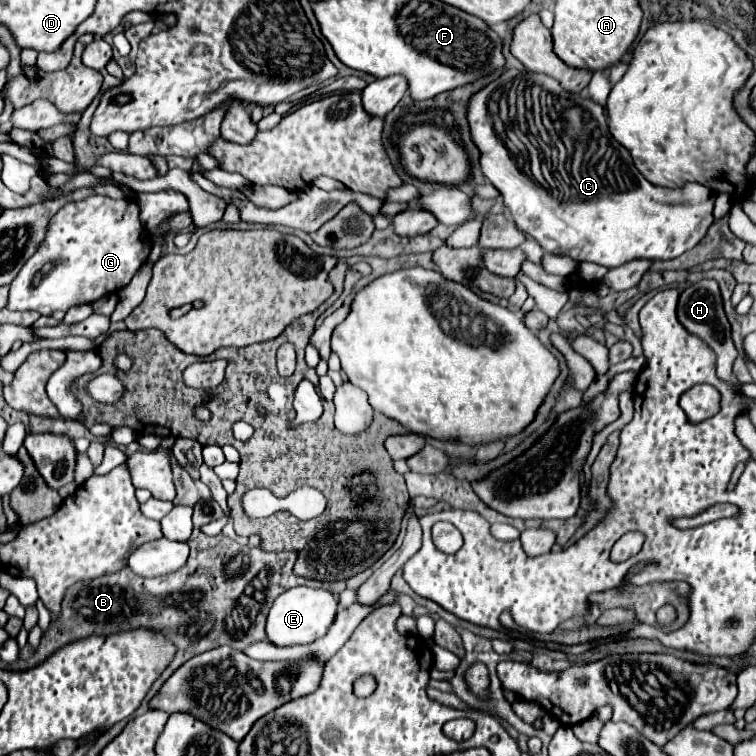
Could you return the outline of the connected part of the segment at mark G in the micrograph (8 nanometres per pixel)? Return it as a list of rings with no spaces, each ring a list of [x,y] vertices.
[[[89,196],[81,202],[69,202],[49,220],[43,242],[11,282],[7,306],[11,310],[35,310],[49,316],[57,310],[67,312],[73,306],[115,294],[143,266],[151,244],[139,220],[135,200]]]

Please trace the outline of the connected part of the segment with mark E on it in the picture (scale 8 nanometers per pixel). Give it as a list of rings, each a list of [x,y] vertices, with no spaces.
[[[295,586],[283,592],[267,618],[267,640],[277,646],[293,646],[293,644],[311,644],[317,638],[325,636],[331,628],[335,614],[337,614],[339,600],[335,594],[323,588],[309,588],[309,586]]]

